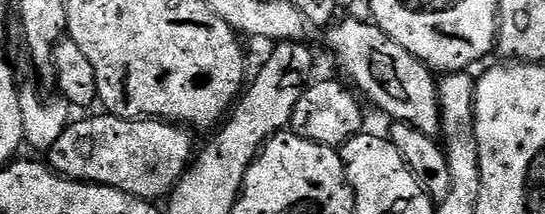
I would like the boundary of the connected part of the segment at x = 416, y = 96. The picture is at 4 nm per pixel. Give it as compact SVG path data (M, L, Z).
M347 19L344 23L342 21L336 22L326 32L326 34L328 33L327 47L335 54L335 59L339 62L340 69L348 75L346 78L353 84L354 90L368 104L371 102L373 106L380 107L388 115L388 120L408 123L416 127L421 133L432 137L438 136L441 132L439 85L432 68L417 57L413 57L413 53L401 49L401 45L397 45L397 41L389 38L380 27L375 26L374 22L366 22L362 23L359 19Z

